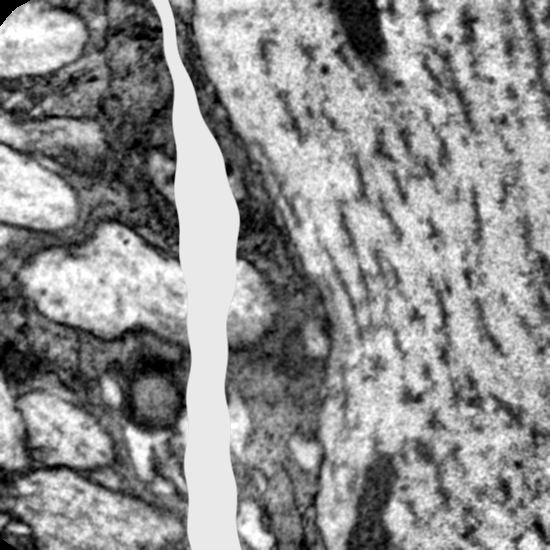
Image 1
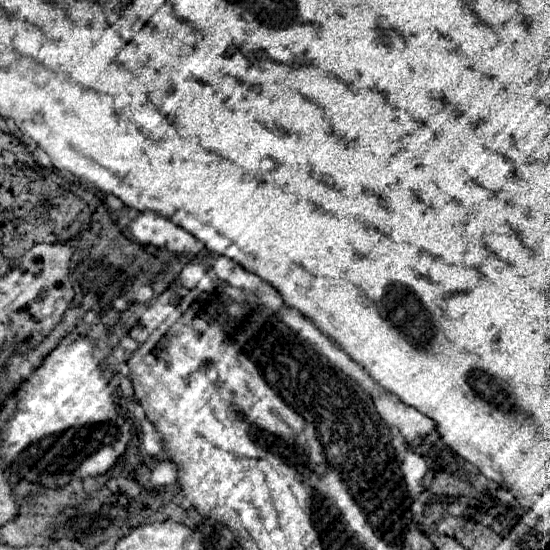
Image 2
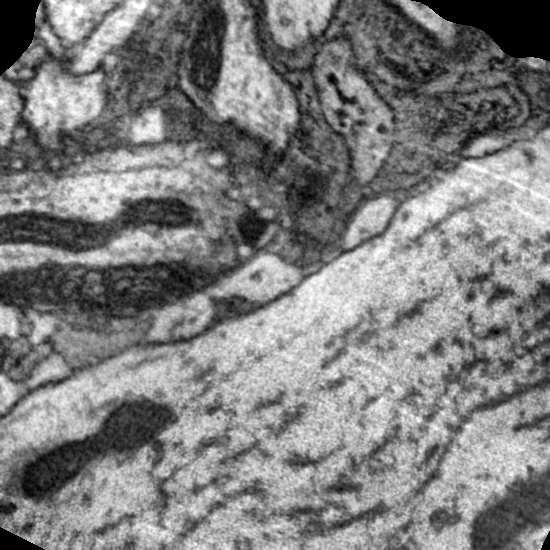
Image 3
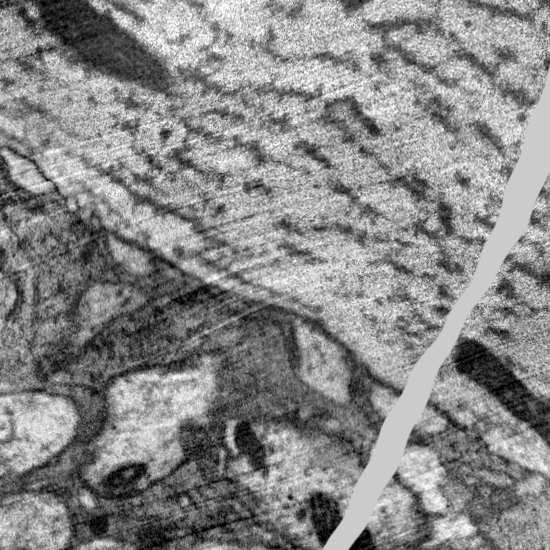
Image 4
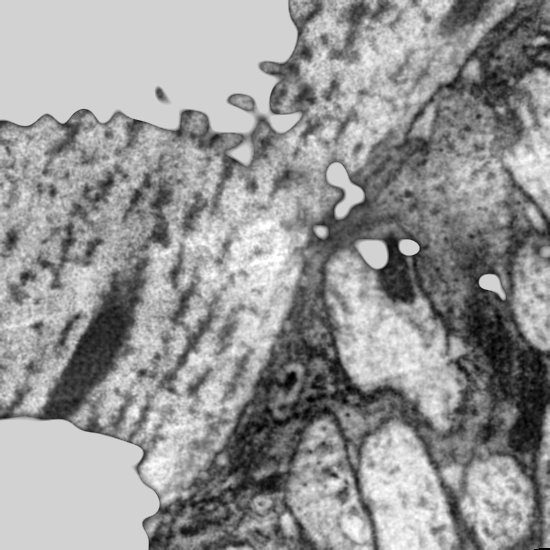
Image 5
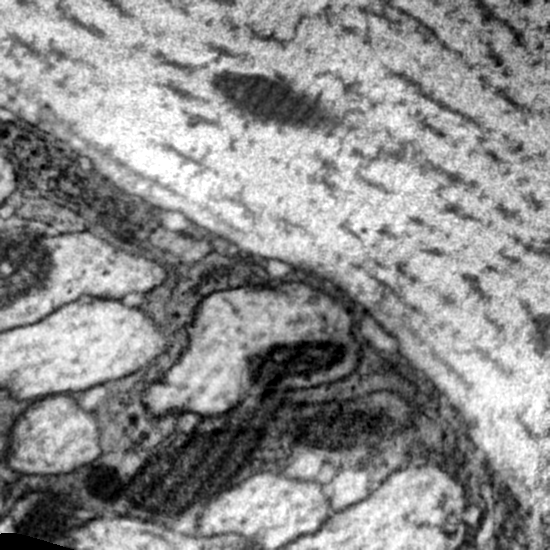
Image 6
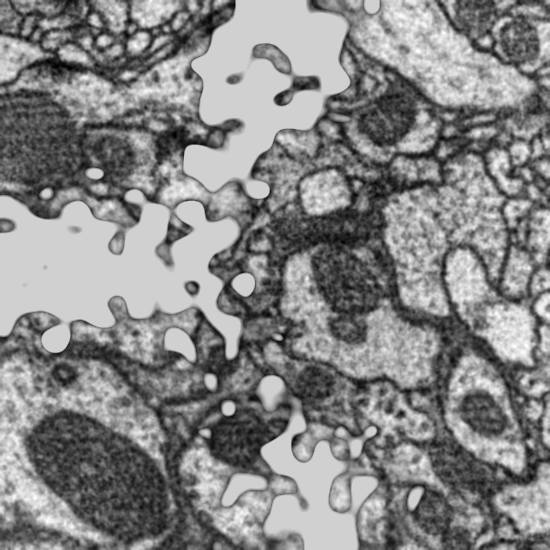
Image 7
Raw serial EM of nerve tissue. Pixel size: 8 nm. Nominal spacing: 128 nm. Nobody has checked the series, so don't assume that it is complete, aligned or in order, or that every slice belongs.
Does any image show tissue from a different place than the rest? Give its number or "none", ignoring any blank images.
7

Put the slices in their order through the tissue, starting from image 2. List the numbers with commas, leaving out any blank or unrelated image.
2, 3, 4, 1, 5, 6

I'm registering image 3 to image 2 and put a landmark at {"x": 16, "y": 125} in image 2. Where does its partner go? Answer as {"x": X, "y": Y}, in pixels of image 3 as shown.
{"x": 523, "y": 136}

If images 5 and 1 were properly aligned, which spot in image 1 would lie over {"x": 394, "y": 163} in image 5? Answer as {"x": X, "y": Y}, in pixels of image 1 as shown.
{"x": 314, "y": 422}

